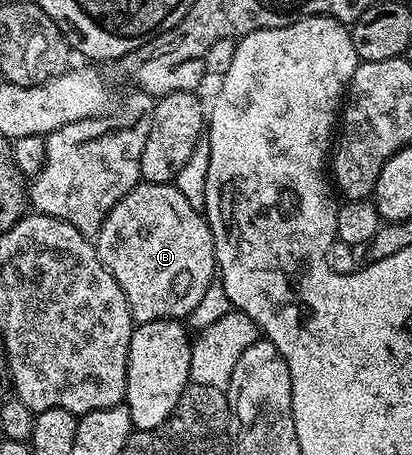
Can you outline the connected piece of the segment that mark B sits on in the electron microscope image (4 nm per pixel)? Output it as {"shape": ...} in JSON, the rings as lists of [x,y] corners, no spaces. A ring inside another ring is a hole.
{"shape":[[[139,183],[118,200],[98,229],[100,263],[120,283],[138,325],[189,318],[204,291],[215,284],[212,231],[194,205],[191,198],[180,195],[177,184]]]}

